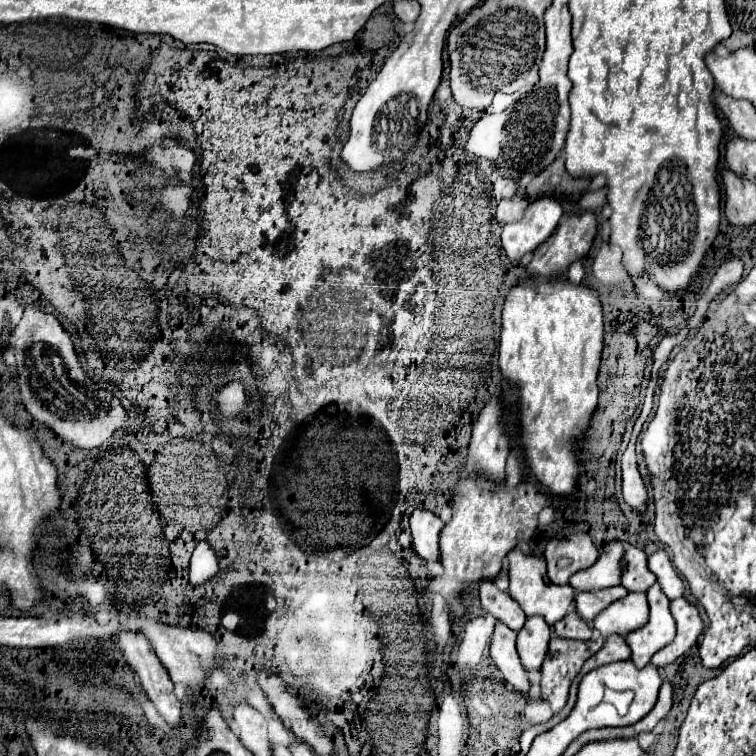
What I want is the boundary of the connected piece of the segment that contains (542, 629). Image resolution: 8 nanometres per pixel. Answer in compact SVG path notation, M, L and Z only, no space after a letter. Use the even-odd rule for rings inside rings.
M529 616L517 634L517 654L525 670L539 670L549 648L549 626L541 616Z

